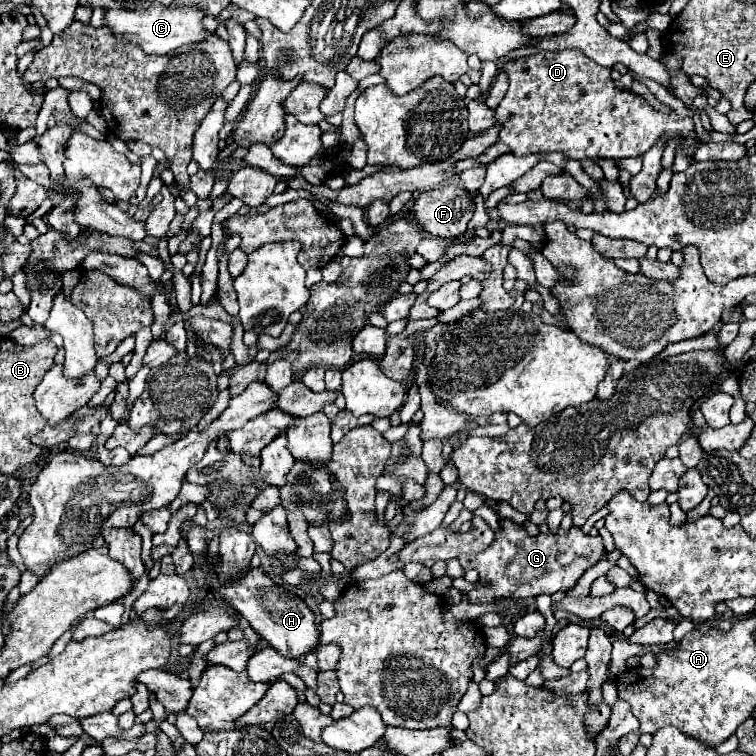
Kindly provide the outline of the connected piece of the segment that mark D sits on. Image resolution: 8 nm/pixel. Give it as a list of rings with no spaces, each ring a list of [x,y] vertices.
[[[543,51],[531,57],[521,57],[507,67],[503,67],[509,79],[509,89],[495,109],[495,123],[501,125],[499,129],[499,141],[507,143],[507,147],[515,155],[527,155],[527,153],[547,153],[547,151],[561,151],[571,159],[581,157],[599,157],[599,159],[623,159],[623,157],[641,157],[645,151],[651,149],[651,145],[661,137],[673,137],[681,135],[683,139],[679,145],[687,151],[689,157],[693,157],[695,147],[699,145],[695,137],[695,126],[692,117],[681,117],[675,112],[664,113],[655,109],[649,101],[645,101],[641,95],[635,95],[633,91],[623,91],[615,87],[615,81],[611,79],[611,69],[599,67],[597,63],[591,63],[587,55],[581,51]]]

